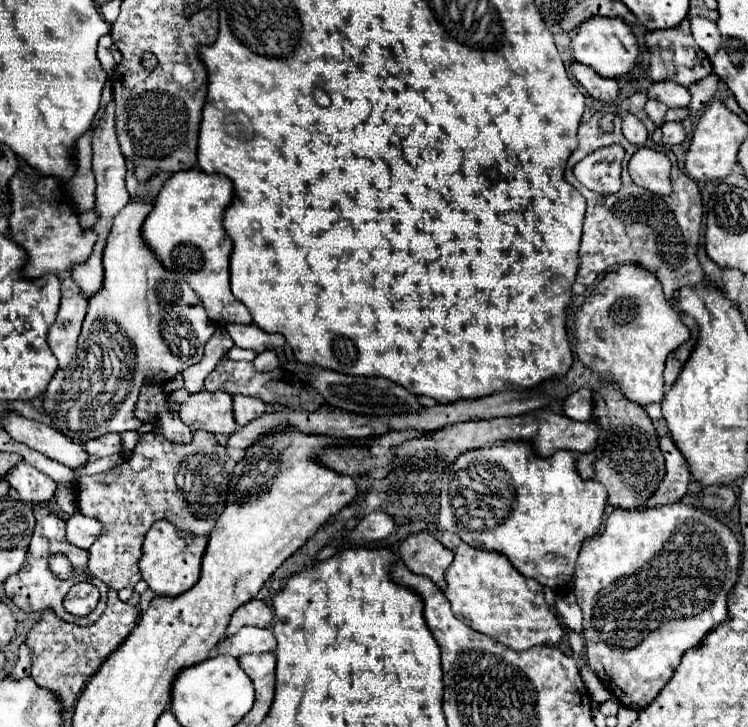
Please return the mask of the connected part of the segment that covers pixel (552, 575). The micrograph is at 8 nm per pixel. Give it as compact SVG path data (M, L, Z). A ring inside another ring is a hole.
M504 442L492 448L462 454L448 474L448 484L440 492L436 528L452 532L472 548L504 554L526 578L538 580L552 590L566 588L574 578L578 552L586 538L600 532L606 510L606 488L596 480L582 480L576 472L574 454L560 450L550 458L534 456L526 442Z

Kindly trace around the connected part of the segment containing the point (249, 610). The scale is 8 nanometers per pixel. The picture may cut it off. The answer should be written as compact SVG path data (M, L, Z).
M250 600L242 604L230 618L226 636L234 636L242 626L256 626L256 628L270 628L274 620L272 608L262 600Z

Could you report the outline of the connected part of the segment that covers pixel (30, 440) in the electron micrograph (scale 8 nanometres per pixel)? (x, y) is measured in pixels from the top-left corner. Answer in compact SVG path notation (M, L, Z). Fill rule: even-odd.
M8 412L2 416L2 426L14 440L30 446L32 450L42 452L44 456L72 470L86 466L90 460L90 456L84 452L84 448L78 442L72 442L68 436L60 434L48 424L28 420L16 412Z

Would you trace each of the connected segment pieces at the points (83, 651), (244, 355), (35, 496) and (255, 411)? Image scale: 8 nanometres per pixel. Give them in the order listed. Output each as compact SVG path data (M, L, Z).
M114 590L108 592L106 612L100 616L96 624L90 628L82 628L78 624L68 624L56 618L52 608L46 608L40 620L28 632L26 642L32 644L32 678L40 688L46 688L62 700L62 710L70 710L78 696L82 694L88 680L96 674L102 662L118 648L120 642L130 636L132 628L138 624L140 610L122 602Z
M232 348L232 350L228 350L228 354L226 354L226 358L232 358L232 360L254 360L254 356L258 356L258 352L252 352L252 350L242 350L242 348Z
M24 460L8 472L6 482L20 494L20 500L30 504L48 502L56 492L56 482Z
M234 396L234 418L238 426L244 426L252 422L254 418L262 416L266 412L266 404L252 396Z

